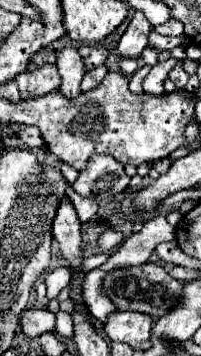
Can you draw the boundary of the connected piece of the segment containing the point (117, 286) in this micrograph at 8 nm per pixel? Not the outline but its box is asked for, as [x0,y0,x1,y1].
[103,263,183,317]

